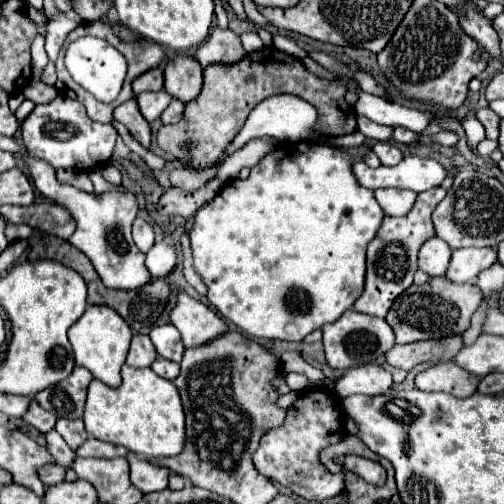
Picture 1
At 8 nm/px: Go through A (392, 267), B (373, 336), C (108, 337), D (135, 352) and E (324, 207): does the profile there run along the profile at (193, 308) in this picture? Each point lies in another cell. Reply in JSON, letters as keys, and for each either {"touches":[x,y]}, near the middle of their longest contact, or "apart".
{"A":"apart","B":"apart","C":"apart","D":"apart","E":{"touches":[217,312]}}

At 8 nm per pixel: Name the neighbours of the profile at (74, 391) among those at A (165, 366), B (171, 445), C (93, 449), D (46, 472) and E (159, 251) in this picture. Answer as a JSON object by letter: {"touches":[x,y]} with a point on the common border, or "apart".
{"A":"apart","B":{"touches":[86,398]},"C":"apart","D":"apart","E":"apart"}

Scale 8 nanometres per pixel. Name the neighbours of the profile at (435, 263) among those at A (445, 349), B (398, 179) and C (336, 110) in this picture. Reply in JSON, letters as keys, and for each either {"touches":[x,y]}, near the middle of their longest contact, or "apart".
{"A":"apart","B":"apart","C":"apart"}

